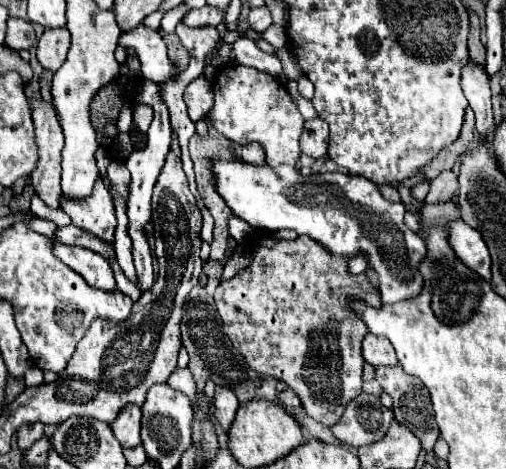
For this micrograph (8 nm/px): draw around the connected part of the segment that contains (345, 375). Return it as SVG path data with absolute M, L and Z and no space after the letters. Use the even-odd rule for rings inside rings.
M254 232L248 246L254 250L252 264L234 278L222 282L214 294L224 332L252 370L286 382L300 398L310 418L324 426L334 426L342 418L346 406L362 392L364 358L360 344L368 330L348 312L348 300L360 296L366 304L382 306L380 294L368 284L364 274L348 274L348 260L332 260L332 256L328 256L320 244L312 244L312 240L296 238L286 242L272 240L270 232Z

